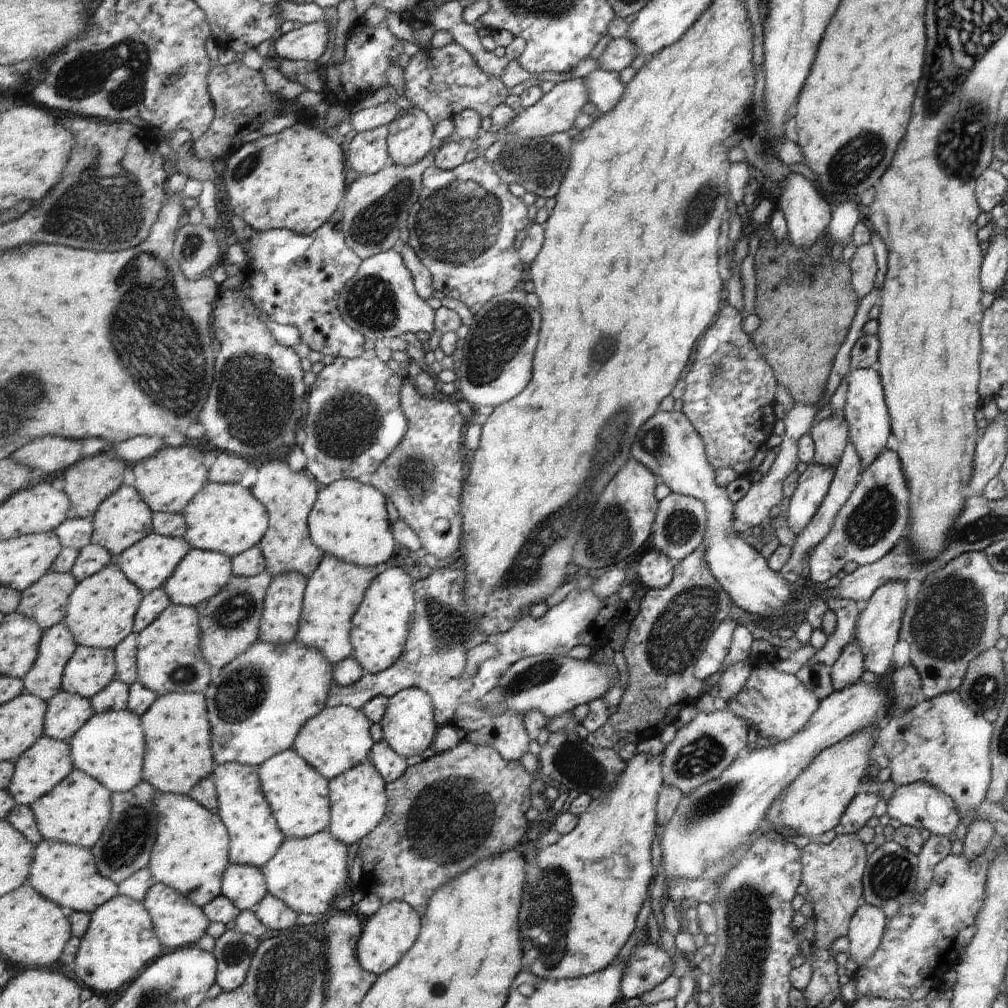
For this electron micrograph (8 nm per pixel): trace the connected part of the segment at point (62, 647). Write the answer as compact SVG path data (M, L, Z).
M65 622L46 629L36 664L22 679L28 692L45 701L59 693L63 689L65 668L78 646Z

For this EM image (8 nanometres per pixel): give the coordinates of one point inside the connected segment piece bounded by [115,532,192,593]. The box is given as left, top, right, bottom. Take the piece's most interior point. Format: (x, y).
(150, 563)

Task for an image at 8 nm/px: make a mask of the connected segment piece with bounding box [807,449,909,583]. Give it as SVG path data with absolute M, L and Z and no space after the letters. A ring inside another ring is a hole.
M895 451L881 452L869 466L858 475L851 494L831 523L825 538L813 548L809 557L809 581L824 583L835 576L843 565L851 560L858 565L867 565L885 556L905 533L909 490L901 472L901 465ZM843 547L843 556L835 555L835 550Z

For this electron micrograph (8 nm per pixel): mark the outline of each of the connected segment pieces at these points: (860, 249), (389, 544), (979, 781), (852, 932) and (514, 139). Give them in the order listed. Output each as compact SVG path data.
M867 243L856 246L852 257L847 260L849 269L849 284L858 299L867 296L873 288L873 278L877 270L873 247Z
M341 479L332 485L322 486L315 508L309 515L308 526L313 542L321 550L326 554L331 554L331 556L337 556L345 562L351 562L355 566L375 568L383 562L389 562L391 556L395 554L395 548L397 548L397 540L393 536L393 524L391 524L391 518L387 512L385 495L372 484L362 484L357 479Z
M958 691L945 692L945 694L939 694L939 696L933 698L929 698L929 700L925 699L923 702L919 702L919 704L915 704L913 708L909 708L909 710L899 710L899 715L896 713L893 717L890 718L888 723L881 730L877 731L875 738L875 745L881 746L883 748L883 756L888 760L889 768L889 776L890 780L895 782L897 786L899 785L908 785L912 782L923 781L931 786L935 786L939 792L943 792L945 796L949 796L949 798L953 799L957 810L959 810L959 814L963 816L961 819L965 824L971 823L971 820L975 820L975 810L977 810L977 806L985 800L985 792L987 792L987 786L989 786L990 780L990 760L989 760L989 746L990 746L990 738L992 734L992 726L990 722L987 722L981 716L977 716L974 712L971 712L961 699L959 698Z
M859 902L848 922L847 940L849 940L848 958L857 966L873 956L881 940L886 924L883 912L867 902Z
M566 132L527 140L523 140L521 136L511 136L507 142L493 142L484 152L469 150L467 160L485 158L507 184L519 184L526 192L546 199L556 198L569 170L571 144L573 139Z

